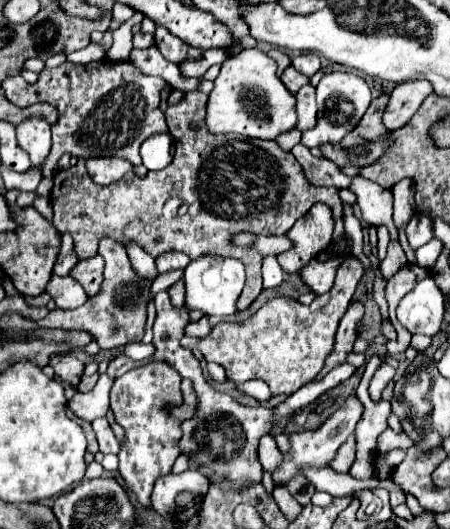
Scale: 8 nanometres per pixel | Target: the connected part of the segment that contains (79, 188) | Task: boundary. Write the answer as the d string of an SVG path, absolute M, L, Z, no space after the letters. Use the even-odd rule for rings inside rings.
M188 92L182 102L166 110L168 128L176 142L176 154L172 164L164 170L148 172L144 178L128 172L110 186L94 184L86 174L82 158L78 158L74 166L60 170L54 176L50 194L54 208L52 224L58 232L68 232L74 238L78 258L94 256L102 238L114 238L118 242L134 240L152 258L170 250L184 252L190 260L210 252L232 256L246 266L246 284L238 304L252 304L262 292L262 258L252 248L232 248L230 236L236 232L286 234L296 218L304 216L316 202L324 202L330 206L336 222L332 236L332 246L336 246L344 234L342 202L338 198L338 188L318 188L310 184L294 154L284 152L276 142L210 134L204 128L206 100L208 94ZM170 200L186 206L168 212L166 204Z

